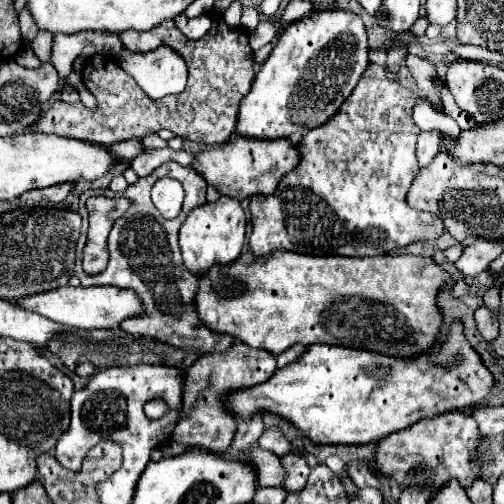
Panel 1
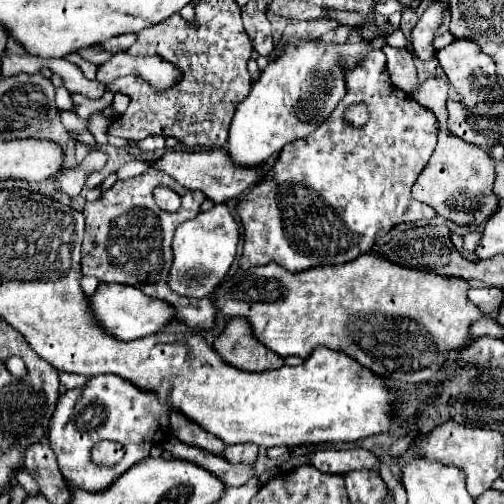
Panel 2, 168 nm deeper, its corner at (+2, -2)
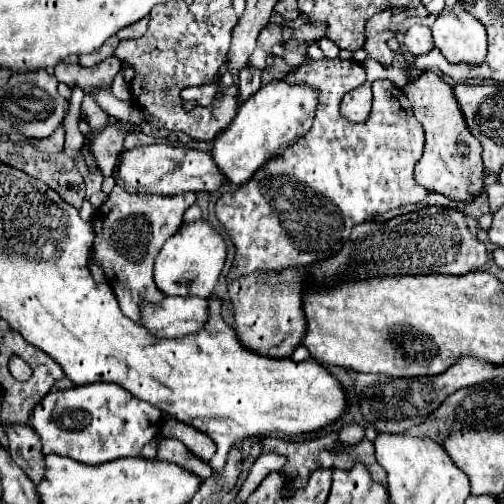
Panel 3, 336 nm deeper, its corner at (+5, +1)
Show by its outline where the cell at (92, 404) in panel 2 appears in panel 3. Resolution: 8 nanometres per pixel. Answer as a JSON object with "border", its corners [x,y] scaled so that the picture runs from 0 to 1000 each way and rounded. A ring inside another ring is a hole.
{"border":[[[185,758],[93,782],[85,802],[69,810],[65,849],[81,865],[85,901],[133,905],[173,925],[196,925],[248,905],[280,905],[284,885],[315,861],[319,829],[319,813],[268,790],[236,762]]]}

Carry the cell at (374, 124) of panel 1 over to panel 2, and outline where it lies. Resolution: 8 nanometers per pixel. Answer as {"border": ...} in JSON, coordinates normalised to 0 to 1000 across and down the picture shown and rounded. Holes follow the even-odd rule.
{"border":[[[758,101],[730,109],[702,137],[687,137],[687,192],[667,208],[663,224],[631,248],[615,272],[591,276],[556,300],[552,319],[536,343],[496,371],[468,407],[484,446],[484,498],[476,534],[532,526],[536,518],[560,526],[579,542],[595,542],[631,526],[679,526],[730,502],[742,478],[766,466],[790,442],[841,442],[865,419],[833,399],[821,399],[813,375],[861,304],[869,272],[865,232],[857,220],[829,208],[810,185],[782,173],[766,145],[766,113]],[[702,204],[730,204],[730,248],[702,256],[683,240],[683,220]]]}

